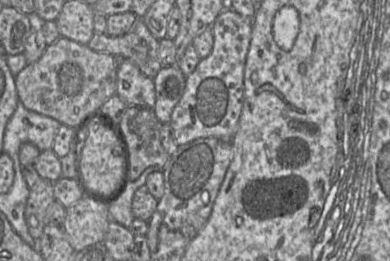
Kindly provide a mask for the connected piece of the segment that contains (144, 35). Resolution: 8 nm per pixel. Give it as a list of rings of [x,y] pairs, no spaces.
[[[139,17],[128,33],[121,36],[95,33],[87,46],[96,52],[108,53],[117,59],[132,61],[151,79],[163,67],[158,55],[159,40]]]

